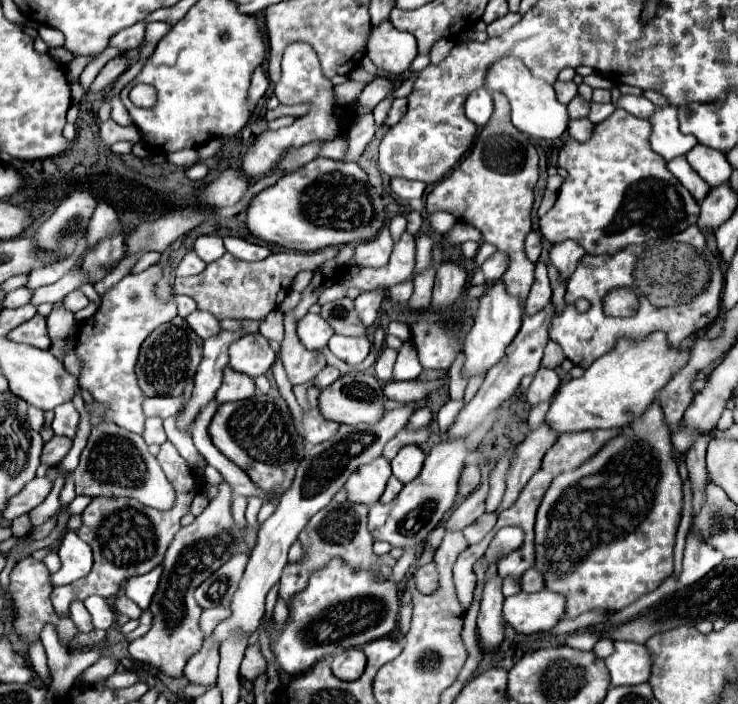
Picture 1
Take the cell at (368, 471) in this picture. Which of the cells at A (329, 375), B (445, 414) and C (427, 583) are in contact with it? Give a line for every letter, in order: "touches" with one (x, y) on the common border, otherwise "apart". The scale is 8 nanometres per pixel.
A: apart
B: apart
C: apart

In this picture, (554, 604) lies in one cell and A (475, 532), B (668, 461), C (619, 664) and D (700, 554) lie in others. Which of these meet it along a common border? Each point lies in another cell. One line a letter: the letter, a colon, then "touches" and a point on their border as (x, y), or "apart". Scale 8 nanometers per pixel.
A: apart
B: touches (561, 595)
C: apart
D: apart

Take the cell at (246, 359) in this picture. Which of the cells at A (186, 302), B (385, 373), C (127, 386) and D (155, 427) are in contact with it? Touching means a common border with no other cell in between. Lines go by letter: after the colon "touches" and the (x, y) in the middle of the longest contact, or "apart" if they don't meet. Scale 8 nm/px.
A: apart
B: apart
C: apart
D: apart

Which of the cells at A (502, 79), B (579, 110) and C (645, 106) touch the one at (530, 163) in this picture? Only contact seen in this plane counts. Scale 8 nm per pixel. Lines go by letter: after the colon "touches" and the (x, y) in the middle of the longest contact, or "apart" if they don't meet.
A: touches (510, 115)
B: apart
C: apart

